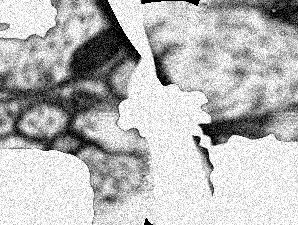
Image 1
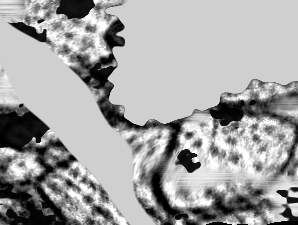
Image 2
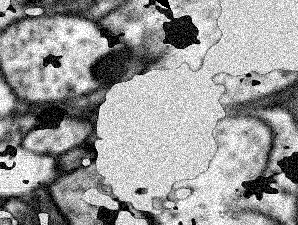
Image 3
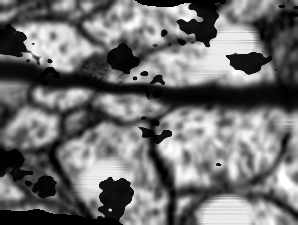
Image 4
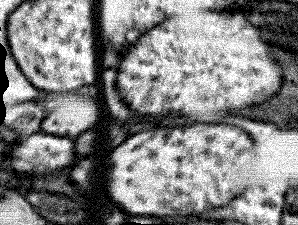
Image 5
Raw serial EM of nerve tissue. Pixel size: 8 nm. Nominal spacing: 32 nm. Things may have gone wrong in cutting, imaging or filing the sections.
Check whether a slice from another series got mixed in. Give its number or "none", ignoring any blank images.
none

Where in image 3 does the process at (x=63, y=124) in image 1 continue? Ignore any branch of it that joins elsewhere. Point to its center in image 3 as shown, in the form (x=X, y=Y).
(x=59, y=136)

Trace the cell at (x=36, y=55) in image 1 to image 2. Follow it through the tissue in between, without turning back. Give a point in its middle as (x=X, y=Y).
(x=60, y=30)

